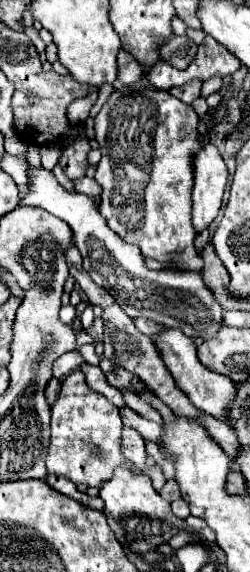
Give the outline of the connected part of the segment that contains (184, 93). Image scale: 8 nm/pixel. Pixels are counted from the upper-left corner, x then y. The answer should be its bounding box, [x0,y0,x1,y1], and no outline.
[168,80,202,104]

